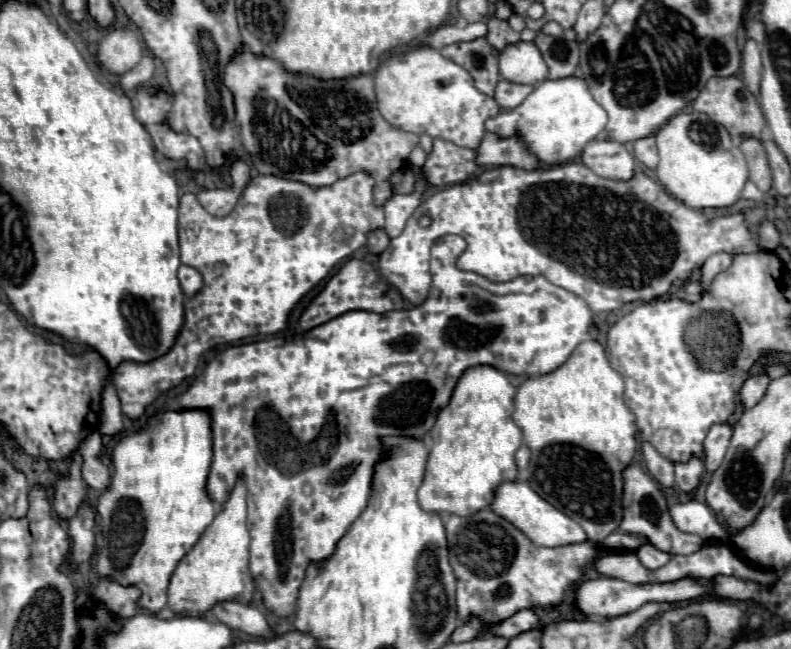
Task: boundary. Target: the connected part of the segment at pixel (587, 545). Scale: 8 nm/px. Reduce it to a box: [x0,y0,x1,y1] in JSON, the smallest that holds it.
[443,510,599,624]

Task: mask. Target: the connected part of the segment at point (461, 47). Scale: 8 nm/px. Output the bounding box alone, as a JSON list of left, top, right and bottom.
[439,38,499,96]

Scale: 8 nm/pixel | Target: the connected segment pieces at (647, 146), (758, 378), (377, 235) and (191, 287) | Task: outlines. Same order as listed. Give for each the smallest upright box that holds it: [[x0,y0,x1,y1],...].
[[633,138,659,170],[741,374,771,408],[365,230,389,256],[179,266,203,296]]

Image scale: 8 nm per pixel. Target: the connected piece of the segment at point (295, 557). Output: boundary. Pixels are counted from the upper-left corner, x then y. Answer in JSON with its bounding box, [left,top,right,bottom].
[175,236,593,618]

